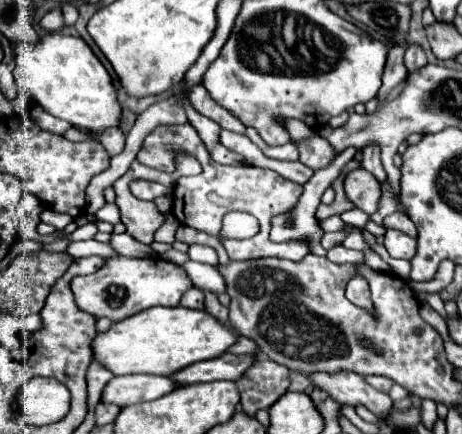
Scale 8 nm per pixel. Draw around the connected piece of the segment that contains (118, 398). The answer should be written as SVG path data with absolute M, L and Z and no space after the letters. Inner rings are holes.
M148 374L115 376L103 388L101 402L113 402L123 408L127 404L161 398L173 388L177 388L177 384L169 377Z

